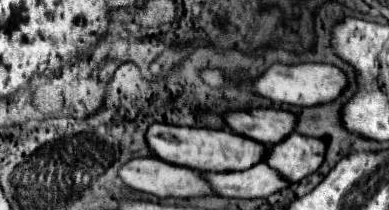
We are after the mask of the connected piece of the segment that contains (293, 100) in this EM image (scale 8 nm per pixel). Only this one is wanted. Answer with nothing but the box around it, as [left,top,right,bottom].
[252,64,348,106]

